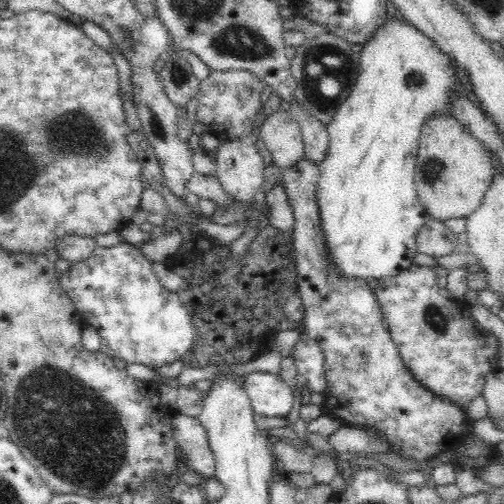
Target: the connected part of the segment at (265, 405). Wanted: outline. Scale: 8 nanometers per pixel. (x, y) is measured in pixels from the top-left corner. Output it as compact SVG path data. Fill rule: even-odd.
M251 372L244 377L243 387L250 397L254 414L262 417L287 417L294 396L290 386L279 375Z

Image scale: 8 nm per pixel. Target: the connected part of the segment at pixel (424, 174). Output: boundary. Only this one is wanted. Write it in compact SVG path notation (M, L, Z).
M452 115L428 116L420 128L415 187L427 214L439 221L472 214L488 190L496 157Z

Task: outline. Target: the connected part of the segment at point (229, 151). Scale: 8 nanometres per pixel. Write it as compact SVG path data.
M223 138L217 148L211 153L215 161L215 177L221 182L222 188L235 200L235 202L254 202L254 196L261 190L264 182L264 168L266 164L258 147L251 139Z

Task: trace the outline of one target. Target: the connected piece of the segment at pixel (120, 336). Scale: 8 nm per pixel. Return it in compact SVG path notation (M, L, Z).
M122 242L116 246L112 246L112 248L97 246L92 251L90 258L71 264L68 272L64 272L62 276L59 276L59 282L64 288L64 291L68 294L68 297L72 300L72 303L75 305L84 324L96 328L101 339L101 352L106 357L120 358L124 360L126 364L144 364L144 366L156 370L158 367L163 367L164 364L170 364L171 362L180 359L186 352L188 352L188 350L190 350L192 344L194 344L195 329L191 322L188 310L180 303L177 292L168 291L166 288L162 287L158 276L154 273L154 270L152 270L151 262L146 259L146 257L144 257L134 245Z

